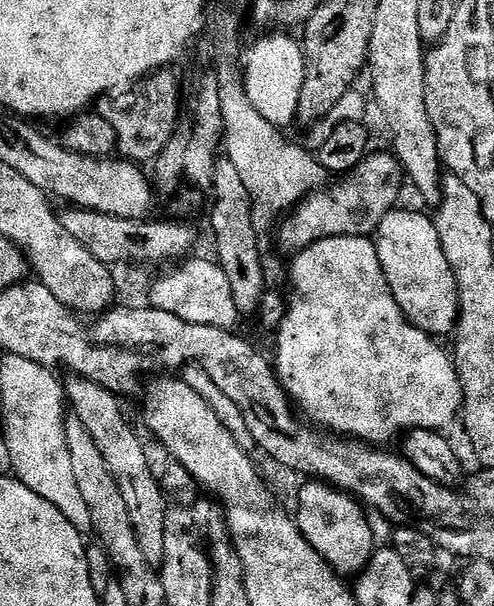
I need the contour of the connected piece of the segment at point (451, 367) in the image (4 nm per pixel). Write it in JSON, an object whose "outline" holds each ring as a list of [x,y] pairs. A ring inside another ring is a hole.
{"outline":[[[335,236],[314,242],[306,246],[306,250],[295,253],[292,260],[292,297],[286,300],[285,317],[279,328],[274,332],[276,337],[276,356],[274,355],[274,369],[276,377],[284,388],[284,393],[294,405],[295,411],[309,425],[323,430],[328,434],[335,434],[341,438],[359,440],[373,446],[388,446],[396,435],[407,434],[415,428],[429,428],[431,430],[447,429],[452,419],[461,415],[464,407],[464,391],[460,385],[460,376],[451,355],[448,356],[439,348],[437,341],[428,333],[418,330],[402,314],[398,302],[394,302],[390,286],[384,277],[382,266],[378,262],[375,243],[367,236]]]}

